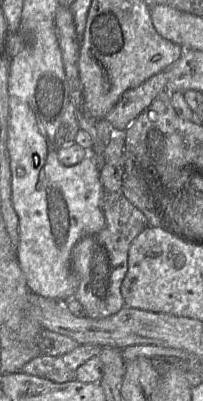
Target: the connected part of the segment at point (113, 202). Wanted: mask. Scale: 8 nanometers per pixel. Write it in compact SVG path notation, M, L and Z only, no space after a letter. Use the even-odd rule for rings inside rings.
M103 189L101 210L105 217L104 227L98 233L80 239L71 254L71 266L78 278L74 298L92 319L108 317L125 306L121 284L128 270L128 250L135 237L149 226L145 215L121 191Z

